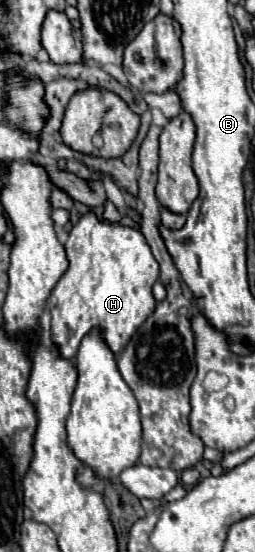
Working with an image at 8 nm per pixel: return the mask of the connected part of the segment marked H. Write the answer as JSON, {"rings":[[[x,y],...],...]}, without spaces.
{"rings":[[[86,214],[70,230],[64,244],[68,270],[62,274],[48,298],[52,314],[50,340],[58,348],[58,356],[72,360],[86,334],[98,330],[114,356],[126,348],[136,330],[154,312],[152,286],[158,280],[160,268],[142,232],[122,224],[108,224]]]}

